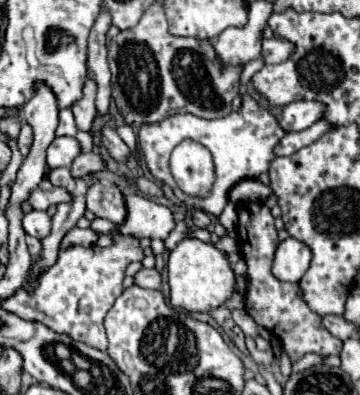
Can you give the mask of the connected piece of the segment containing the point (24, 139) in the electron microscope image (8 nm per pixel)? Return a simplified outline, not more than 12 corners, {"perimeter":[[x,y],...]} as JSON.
{"perimeter":[[24,124],[18,136],[18,148],[24,156],[30,152],[32,126]]}

